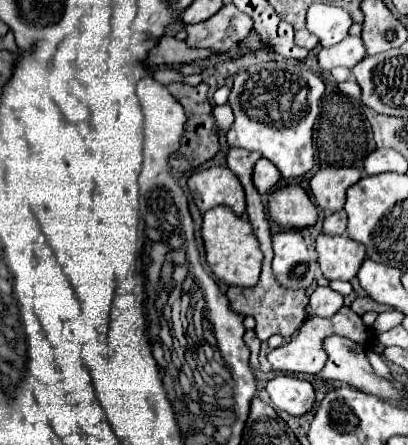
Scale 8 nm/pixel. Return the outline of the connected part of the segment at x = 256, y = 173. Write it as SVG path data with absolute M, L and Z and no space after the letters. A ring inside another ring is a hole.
M259 158L255 168L253 168L253 184L257 186L257 190L263 194L263 192L269 192L277 182L279 182L281 174L279 170L265 158Z

